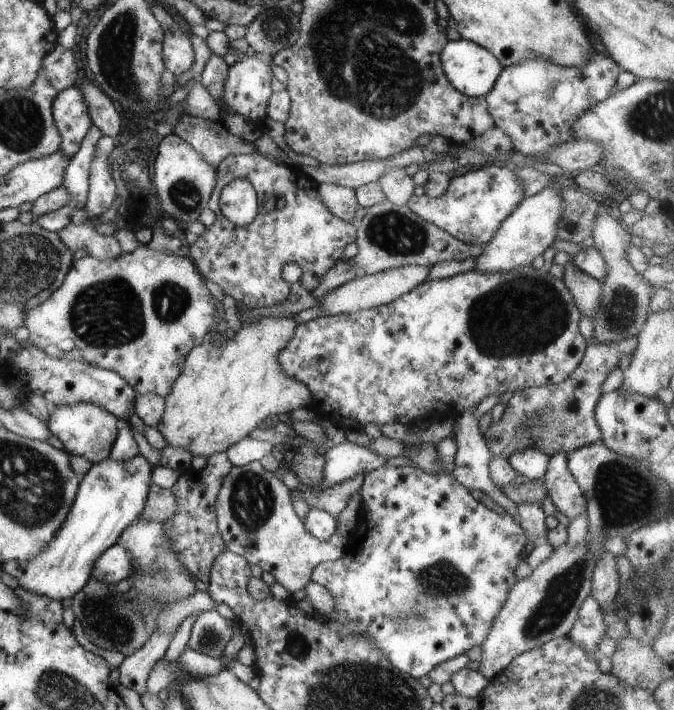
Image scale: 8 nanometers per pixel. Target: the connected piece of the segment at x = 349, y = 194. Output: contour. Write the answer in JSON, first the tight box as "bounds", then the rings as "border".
{"bounds":[318,183,359,223],"border":[[[323,183],[318,185],[318,192],[322,203],[330,212],[345,222],[353,223],[354,213],[359,206],[354,189]]]}

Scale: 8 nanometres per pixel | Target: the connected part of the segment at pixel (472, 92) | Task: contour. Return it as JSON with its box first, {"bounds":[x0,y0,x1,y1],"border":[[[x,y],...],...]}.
{"bounds":[440,38,503,98],"border":[[[462,38],[449,41],[440,59],[448,81],[469,98],[486,97],[503,68],[488,50]]]}

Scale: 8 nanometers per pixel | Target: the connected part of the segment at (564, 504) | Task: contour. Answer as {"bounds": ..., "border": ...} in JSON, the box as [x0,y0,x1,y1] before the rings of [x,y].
{"bounds":[543,453,587,518],"border":[[[559,453],[549,458],[543,482],[556,511],[574,518],[586,512],[587,499],[568,469],[567,456],[566,453]]]}

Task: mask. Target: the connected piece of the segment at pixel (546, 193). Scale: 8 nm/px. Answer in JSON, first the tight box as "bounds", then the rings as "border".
{"bounds":[473,187,563,275],"border":[[[546,187],[538,194],[525,198],[502,222],[494,237],[483,246],[483,252],[475,257],[477,262],[473,270],[490,275],[531,265],[536,257],[553,246],[562,214],[563,199],[556,188]]]}

